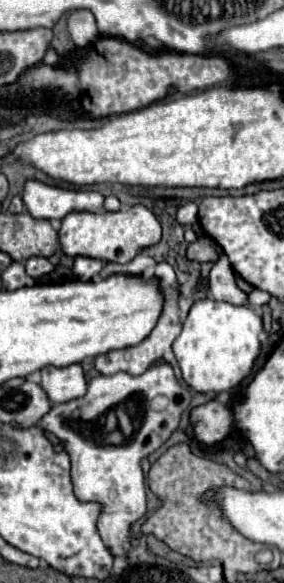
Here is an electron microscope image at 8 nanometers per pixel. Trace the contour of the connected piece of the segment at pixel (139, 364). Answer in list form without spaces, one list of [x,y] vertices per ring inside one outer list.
[[[157,263],[155,271],[153,271],[153,277],[157,277],[159,289],[161,289],[161,295],[163,295],[163,309],[161,309],[161,315],[157,319],[157,325],[153,327],[153,331],[139,345],[117,349],[117,351],[109,351],[105,355],[97,355],[95,357],[95,369],[99,373],[103,373],[103,375],[113,375],[113,373],[119,373],[119,371],[125,371],[125,373],[131,373],[131,375],[139,375],[139,373],[145,373],[157,361],[171,361],[171,365],[175,367],[177,379],[183,386],[187,386],[182,379],[177,361],[175,361],[175,355],[171,351],[171,345],[173,345],[175,337],[181,333],[181,321],[179,321],[179,313],[177,313],[177,309],[179,309],[177,307],[179,283],[177,283],[175,271],[173,271],[173,267],[169,263]]]

